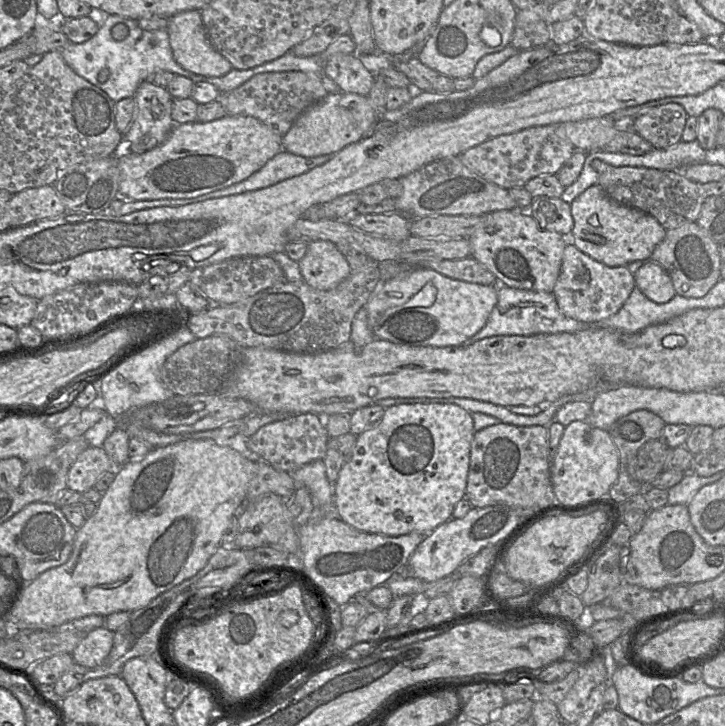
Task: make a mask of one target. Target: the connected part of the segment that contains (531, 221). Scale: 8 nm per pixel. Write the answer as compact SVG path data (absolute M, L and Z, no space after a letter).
M500 210L485 214L478 228L468 238L471 244L471 256L482 263L497 278L500 284L508 287L552 293L559 278L566 236L540 228L535 219L526 211Z

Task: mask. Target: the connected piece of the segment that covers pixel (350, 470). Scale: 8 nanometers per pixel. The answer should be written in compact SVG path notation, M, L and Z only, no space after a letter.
M402 404L386 409L377 424L357 436L352 456L334 483L334 513L363 532L386 536L432 532L452 518L454 507L465 497L474 434L472 413L456 404Z

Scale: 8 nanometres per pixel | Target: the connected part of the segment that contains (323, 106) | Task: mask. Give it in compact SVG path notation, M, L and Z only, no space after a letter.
M329 93L324 99L309 106L282 137L283 150L303 157L337 153L351 143L358 142L379 117L368 96L355 93Z

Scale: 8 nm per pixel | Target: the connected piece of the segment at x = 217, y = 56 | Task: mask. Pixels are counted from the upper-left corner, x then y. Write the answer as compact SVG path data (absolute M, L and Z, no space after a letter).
M199 10L182 11L168 19L167 31L175 61L184 69L201 76L220 77L233 67L211 44L207 37Z

